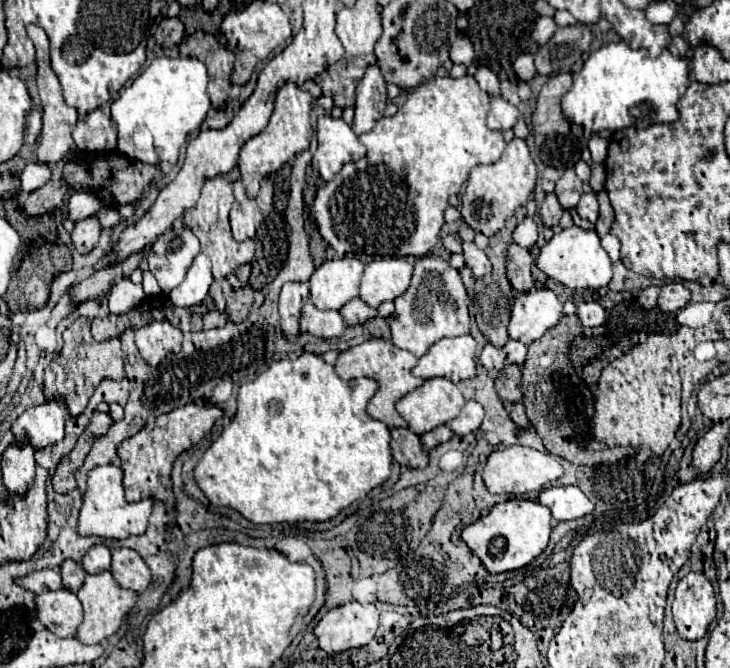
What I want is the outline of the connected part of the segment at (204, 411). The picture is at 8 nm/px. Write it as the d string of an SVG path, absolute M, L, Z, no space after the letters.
M198 399L198 401L192 401L184 407L178 407L170 413L164 413L164 415L148 421L142 431L138 431L134 437L122 441L118 445L118 457L122 459L122 469L124 469L126 499L148 499L148 497L166 499L168 509L172 509L176 499L172 493L170 471L172 471L176 457L180 453L188 451L192 445L196 445L220 417L222 417L220 407Z

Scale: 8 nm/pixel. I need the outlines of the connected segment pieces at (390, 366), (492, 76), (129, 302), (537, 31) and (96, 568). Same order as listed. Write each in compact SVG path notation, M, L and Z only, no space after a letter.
M368 339L356 347L350 347L348 351L342 351L336 361L336 373L340 379L358 379L358 377L370 377L380 383L378 393L368 403L368 415L386 423L388 427L406 427L406 421L396 411L396 401L402 399L406 393L414 391L424 383L424 379L412 375L412 367L418 363L418 359L404 349L398 349L392 341L384 339Z
M478 67L474 73L474 79L478 81L478 85L488 91L492 97L500 95L500 81L496 77L496 73L492 73L488 67Z
M122 279L120 283L116 283L110 289L110 313L118 315L118 313L128 313L130 309L134 309L140 301L144 299L144 291L142 285L134 285L130 279Z
M538 17L538 19L534 21L534 25L532 25L530 37L532 37L538 45L546 45L546 41L554 35L556 27L558 27L558 25L556 25L554 17Z
M94 545L82 559L86 573L102 573L110 569L110 549L106 545Z

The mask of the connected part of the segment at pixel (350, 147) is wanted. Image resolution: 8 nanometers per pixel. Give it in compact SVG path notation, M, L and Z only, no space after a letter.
M332 115L318 117L316 137L318 149L314 159L324 181L330 181L342 169L342 165L358 161L366 155L366 147L358 141L352 127L348 127L342 119L334 119Z

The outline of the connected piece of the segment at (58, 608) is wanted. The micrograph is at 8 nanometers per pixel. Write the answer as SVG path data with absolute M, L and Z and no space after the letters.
M68 589L46 591L36 597L38 619L58 637L74 637L82 623L82 603Z

